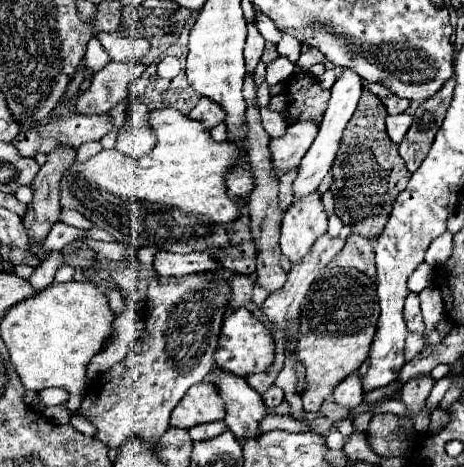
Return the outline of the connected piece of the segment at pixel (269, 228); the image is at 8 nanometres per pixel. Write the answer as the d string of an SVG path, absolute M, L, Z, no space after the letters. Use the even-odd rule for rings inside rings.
M246 76L246 82L244 82L244 98L248 102L248 110L246 110L246 128L248 128L248 156L250 156L250 164L252 164L252 172L254 172L254 182L256 182L256 188L254 192L250 194L250 200L248 200L248 214L250 214L250 234L252 234L252 240L256 242L256 248L258 248L258 270L256 270L256 284L258 286L264 286L266 290L274 292L274 290L280 290L286 282L286 272L282 270L280 266L280 222L282 222L282 216L284 212L280 210L280 204L278 204L278 178L272 170L272 154L268 150L268 142L270 142L270 136L266 134L266 130L262 128L262 122L260 122L260 112L258 112L258 102L256 102L256 90L254 90L254 76Z

